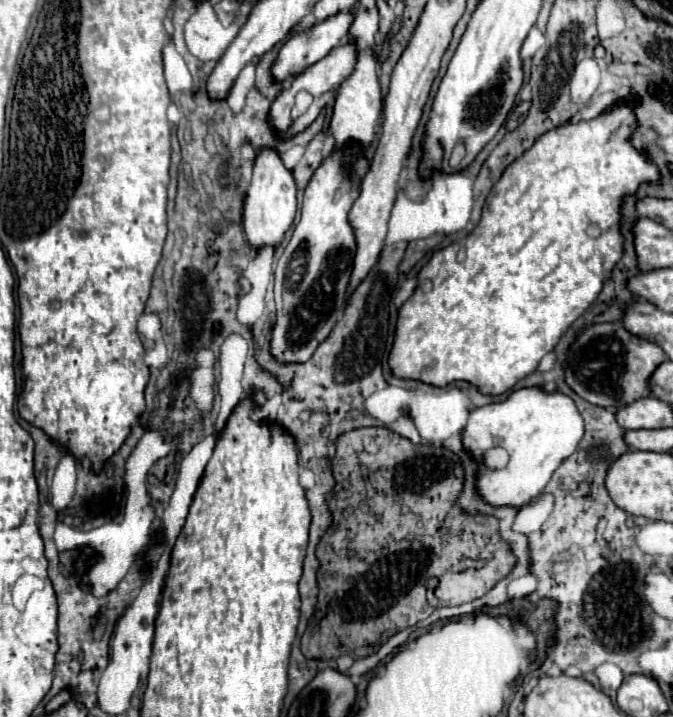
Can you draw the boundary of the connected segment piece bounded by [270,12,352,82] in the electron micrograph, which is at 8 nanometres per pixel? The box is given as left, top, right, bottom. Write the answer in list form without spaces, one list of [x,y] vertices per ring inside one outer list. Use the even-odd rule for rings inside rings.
[[[352,12],[348,14],[336,14],[324,22],[318,22],[314,24],[312,28],[304,30],[302,34],[296,34],[292,36],[278,52],[278,58],[274,60],[272,68],[270,68],[270,74],[276,82],[284,82],[288,80],[290,76],[296,76],[300,72],[304,72],[306,68],[310,68],[312,64],[316,64],[318,60],[322,60],[324,56],[330,54],[330,50],[334,50],[336,46],[340,46],[344,40],[346,40],[346,34],[348,34],[348,26],[352,24]]]

